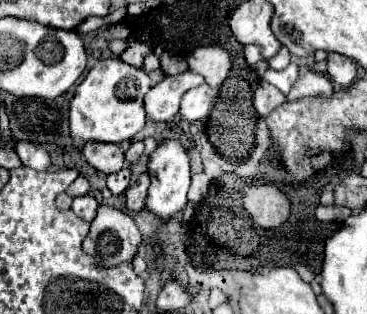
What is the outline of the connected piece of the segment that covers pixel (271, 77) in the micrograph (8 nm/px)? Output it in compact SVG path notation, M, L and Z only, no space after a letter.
M288 64L284 70L272 70L266 68L264 76L262 76L268 84L276 86L282 94L288 94L290 88L294 86L294 82L298 80L298 66L296 64Z

